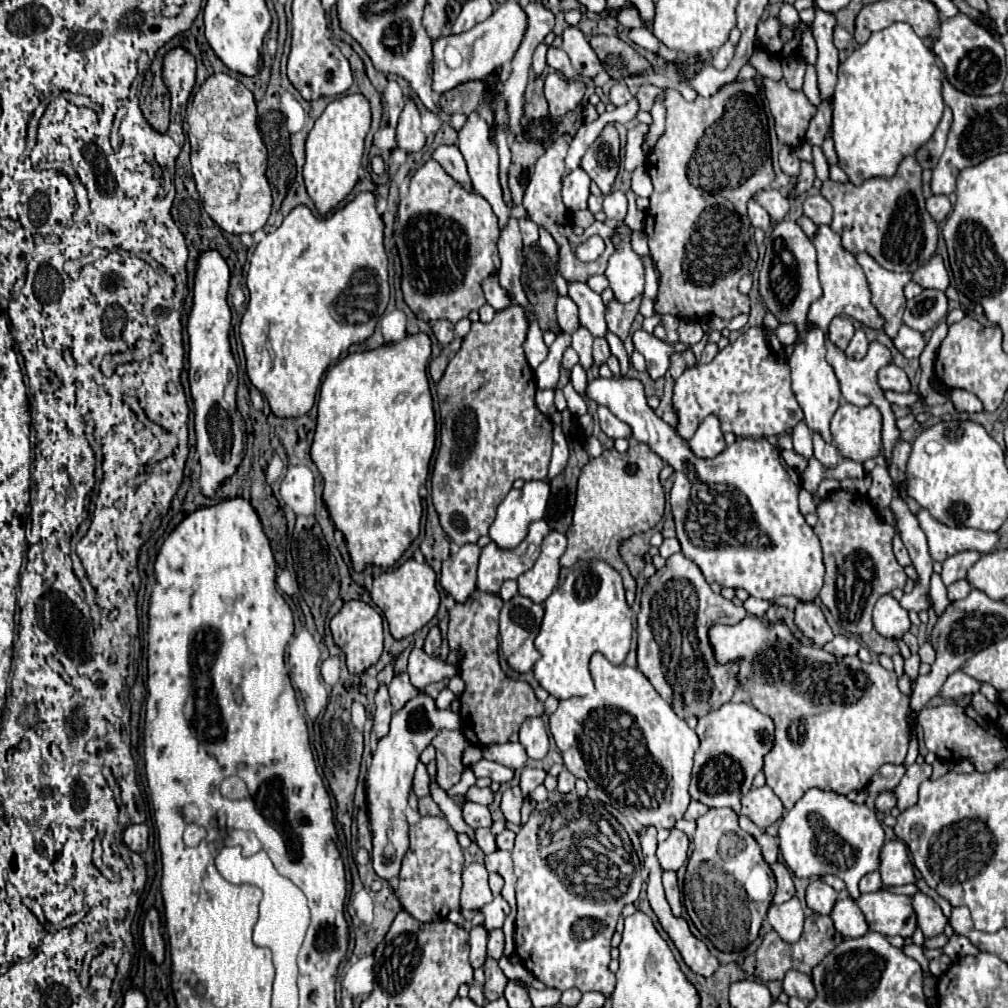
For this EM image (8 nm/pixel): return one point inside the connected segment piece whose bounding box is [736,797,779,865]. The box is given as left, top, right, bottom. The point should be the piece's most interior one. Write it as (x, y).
(769, 845)

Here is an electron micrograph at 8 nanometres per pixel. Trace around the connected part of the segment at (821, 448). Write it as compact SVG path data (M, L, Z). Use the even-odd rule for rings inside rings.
M814 435L814 457L828 469L834 469L840 461L840 453L832 443L822 441L820 435Z

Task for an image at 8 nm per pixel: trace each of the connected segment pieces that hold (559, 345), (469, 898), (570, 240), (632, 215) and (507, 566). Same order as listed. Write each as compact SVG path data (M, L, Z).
M560 333L556 341L548 347L548 357L534 369L536 373L536 385L540 389L556 389L558 377L560 377L560 363L562 363L562 353L570 347L570 335Z
M470 863L462 873L462 895L460 895L462 909L478 911L490 901L492 901L492 893L488 887L486 867L480 863Z
M570 135L558 137L558 139L546 149L546 153L536 161L536 169L534 169L532 179L530 179L530 185L526 187L522 205L524 205L524 209L528 211L530 219L532 219L534 223L546 227L546 229L554 235L554 239L558 241L558 245L560 245L560 265L558 265L558 269L560 269L560 273L564 275L564 279L566 279L566 281L570 281L570 279L586 281L586 279L588 279L590 275L594 275L594 273L604 273L610 255L608 255L608 253L602 253L602 255L600 255L596 261L592 261L592 263L584 263L584 261L580 261L580 259L576 257L576 249L574 249L574 247L578 247L578 241L582 241L580 238L589 239L593 235L603 236L603 222L595 221L589 228L585 229L582 236L576 237L576 235L572 233L572 221L564 215L564 213L566 213L566 207L564 207L562 197L560 197L560 187L562 187L564 157L566 157L566 151L568 151L570 141L572 141Z
M632 189L626 191L628 197L628 215L624 219L624 223L632 229L632 231L640 231L644 227L644 213L636 207L636 193Z
M544 519L530 523L528 535L514 549L502 549L496 543L488 543L482 549L480 565L478 565L478 581L476 587L480 591L498 593L502 583L508 579L516 579L524 571L528 571L538 559L538 551L542 539L548 535L548 525Z

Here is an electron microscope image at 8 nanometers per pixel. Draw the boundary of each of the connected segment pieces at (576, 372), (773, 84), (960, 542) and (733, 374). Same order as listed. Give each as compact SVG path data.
M574 365L574 369L570 371L570 381L572 381L574 389L582 397L586 397L586 383L588 383L588 379L586 379L586 371L582 369L582 365Z
M760 77L760 83L774 117L774 129L780 145L796 149L806 139L808 123L818 109L808 101L802 89L790 89L784 79L772 81L768 77Z
M920 509L916 513L916 519L920 523L920 529L928 537L930 557L934 561L944 561L954 553L974 549L978 553L990 553L998 541L996 533L984 533L970 527L948 527L940 521L936 521L926 509Z
M764 327L744 331L712 363L686 369L674 385L672 407L678 417L676 431L682 439L690 439L708 415L720 419L724 433L738 437L780 437L802 421L802 409L790 391L790 367L766 345Z

